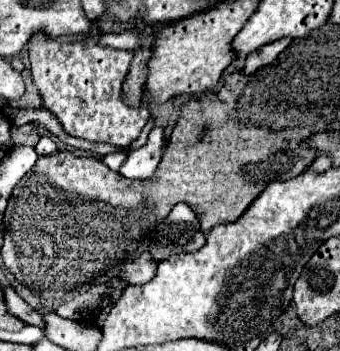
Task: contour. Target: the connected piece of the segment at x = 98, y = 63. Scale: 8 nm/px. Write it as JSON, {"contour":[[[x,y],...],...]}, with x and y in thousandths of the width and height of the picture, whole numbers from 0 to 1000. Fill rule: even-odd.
{"contour":[[[97,100],[85,117],[91,236],[109,254],[126,305],[150,316],[185,368],[232,396],[374,419],[409,390],[438,345],[438,311],[379,311],[356,288],[356,236],[391,168],[385,145],[338,145],[279,123],[279,105],[244,117],[174,117],[138,100]]]}

